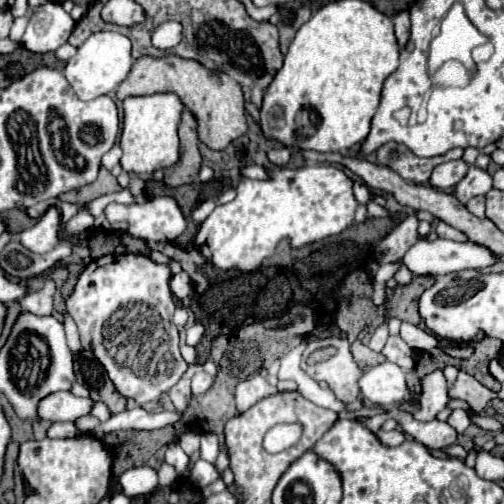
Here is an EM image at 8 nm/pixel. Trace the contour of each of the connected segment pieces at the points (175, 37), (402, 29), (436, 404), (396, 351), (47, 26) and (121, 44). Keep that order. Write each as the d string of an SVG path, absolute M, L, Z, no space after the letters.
M155 27L151 43L157 49L171 49L181 41L181 27Z
M401 11L393 17L393 23L395 23L395 35L397 35L397 41L399 41L399 47L405 47L407 41L409 41L409 13L407 11Z
M433 371L423 379L423 395L419 401L419 409L415 411L417 421L431 421L437 417L441 409L449 403L447 397L447 381L443 371Z
M391 335L383 347L383 355L387 357L387 361L397 363L401 369L411 369L415 365L413 357L411 357L411 347L399 337L399 335Z
M49 1L31 13L29 27L21 39L21 45L33 53L49 53L67 43L75 21L65 9Z
M103 31L103 33L93 33L79 49L77 53L67 61L65 67L65 77L75 89L77 97L83 101L95 99L99 95L107 95L119 87L119 83L127 77L129 69L133 65L131 57L131 41L113 31Z

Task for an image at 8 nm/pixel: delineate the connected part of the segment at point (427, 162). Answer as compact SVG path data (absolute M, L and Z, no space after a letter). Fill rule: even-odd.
M389 141L377 149L377 161L381 165L397 171L409 183L427 183L433 167L437 167L445 161L451 161L451 159L461 159L461 157L463 157L463 149L453 149L441 157L421 159L421 157L413 155L405 145L395 143L395 141Z

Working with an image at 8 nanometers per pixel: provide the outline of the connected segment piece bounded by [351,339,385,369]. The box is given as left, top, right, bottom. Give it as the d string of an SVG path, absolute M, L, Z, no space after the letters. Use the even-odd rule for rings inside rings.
M359 339L351 345L351 351L353 351L353 359L355 359L355 363L357 363L361 369L367 369L369 363L371 363L371 365L379 365L379 363L385 361L385 357L383 357L381 353L371 351L371 349L369 349L367 345L363 345Z

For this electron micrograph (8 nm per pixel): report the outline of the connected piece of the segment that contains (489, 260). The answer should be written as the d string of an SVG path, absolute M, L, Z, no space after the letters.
M419 239L403 257L403 263L413 275L447 275L463 269L485 269L499 263L489 247L473 241L449 241L449 239Z

